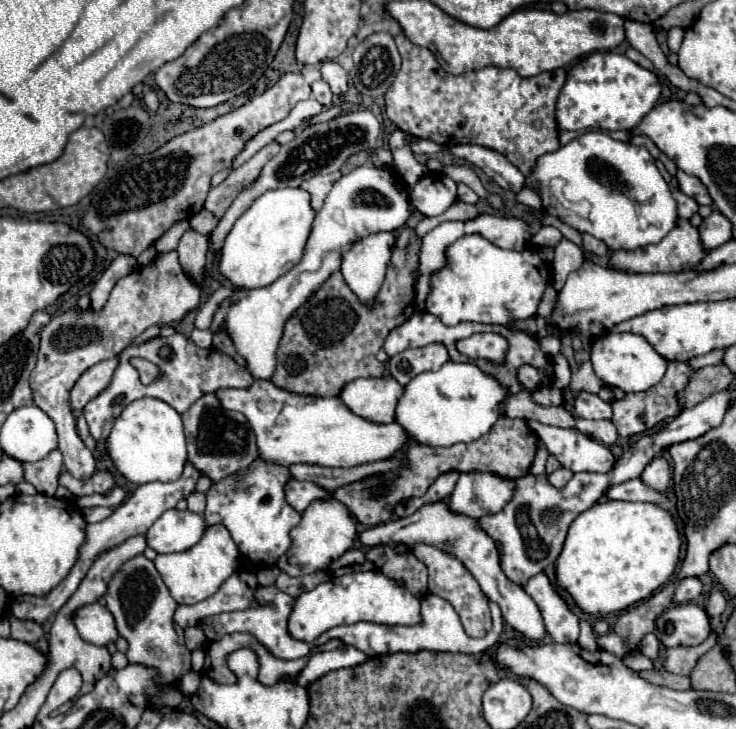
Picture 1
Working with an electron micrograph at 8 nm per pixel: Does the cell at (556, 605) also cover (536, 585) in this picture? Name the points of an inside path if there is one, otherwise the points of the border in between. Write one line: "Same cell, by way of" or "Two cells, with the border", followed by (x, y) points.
Same cell, by way of (547, 594)

